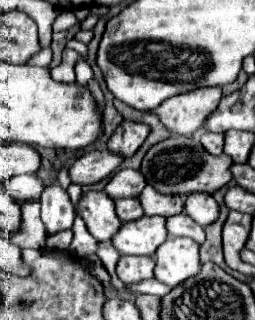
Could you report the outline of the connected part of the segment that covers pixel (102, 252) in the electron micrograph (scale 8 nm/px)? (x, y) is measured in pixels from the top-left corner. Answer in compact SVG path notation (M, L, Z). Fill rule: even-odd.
M112 245L99 246L97 256L102 261L104 267L111 276L112 284L118 290L124 288L124 284L116 276L115 267L120 258L120 254Z

